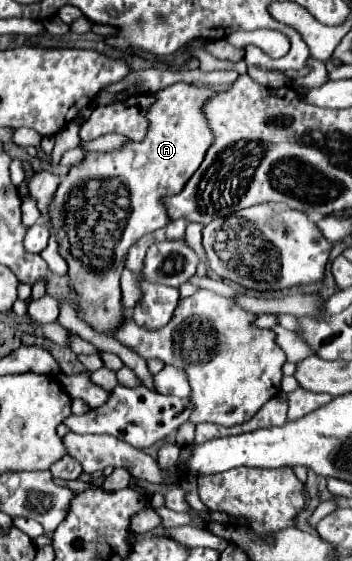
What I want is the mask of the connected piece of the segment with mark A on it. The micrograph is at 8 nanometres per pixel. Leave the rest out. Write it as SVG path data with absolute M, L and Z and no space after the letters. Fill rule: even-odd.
M174 83L170 87L160 89L156 93L154 105L150 105L146 113L148 119L146 137L138 143L130 141L128 145L112 153L98 151L86 153L84 163L68 171L68 175L64 177L52 199L50 217L58 237L60 255L66 259L70 267L68 275L78 295L78 317L98 333L112 337L128 319L126 307L122 305L122 293L118 283L122 269L126 265L126 253L142 235L152 233L168 223L166 209L160 203L162 195L178 193L192 177L192 173L198 169L206 151L210 149L214 133L208 127L206 115L202 113L202 105L206 105L206 101L214 97L214 93L216 93L214 89L196 87L190 83Z

